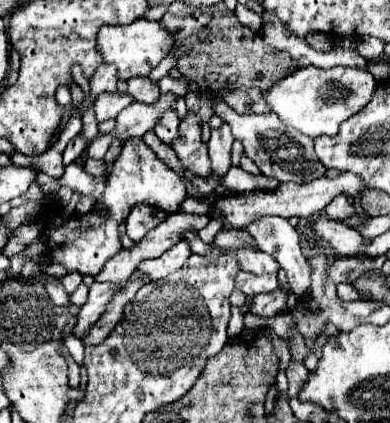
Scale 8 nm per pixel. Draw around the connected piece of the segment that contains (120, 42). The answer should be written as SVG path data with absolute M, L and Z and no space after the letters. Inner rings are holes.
M138 19L124 27L102 27L98 33L98 51L104 57L104 63L114 63L118 67L120 79L130 79L134 75L150 75L150 71L168 55L172 49L172 37L158 21Z

